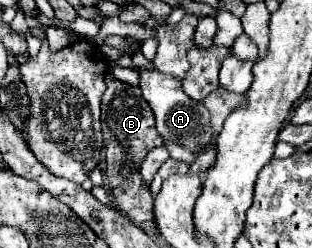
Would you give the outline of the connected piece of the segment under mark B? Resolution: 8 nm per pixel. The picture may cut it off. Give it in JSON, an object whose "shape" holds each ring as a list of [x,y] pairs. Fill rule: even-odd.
{"shape":[[[112,74],[106,76],[106,92],[102,96],[102,130],[104,130],[104,154],[106,154],[106,180],[110,194],[114,196],[114,208],[134,224],[154,222],[152,194],[146,182],[142,182],[140,166],[150,148],[164,144],[162,136],[156,132],[154,114],[148,102],[142,98],[138,86],[124,84]]]}

